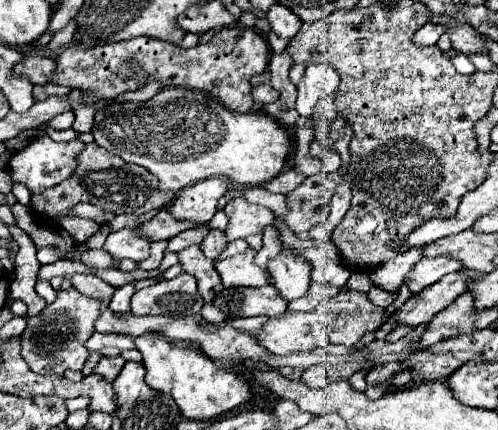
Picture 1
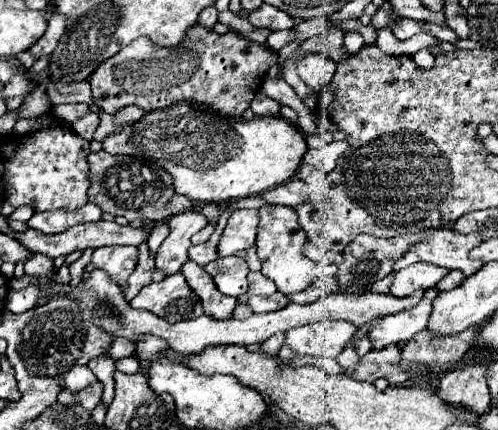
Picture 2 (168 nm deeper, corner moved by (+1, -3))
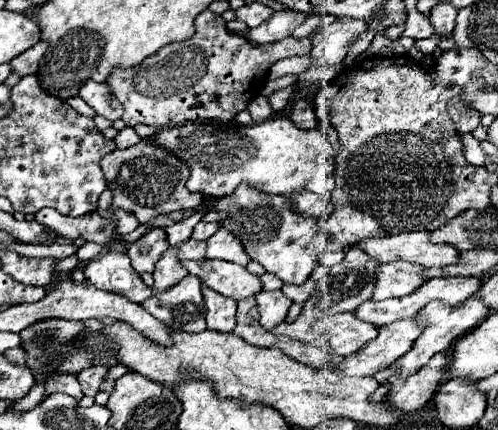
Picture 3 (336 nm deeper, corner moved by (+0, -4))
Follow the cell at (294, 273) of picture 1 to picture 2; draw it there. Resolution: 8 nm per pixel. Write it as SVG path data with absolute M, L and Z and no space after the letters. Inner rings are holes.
M263 205L259 211L259 227L257 227L257 255L263 263L261 273L275 281L277 289L285 295L307 289L315 279L315 263L303 255L303 245L307 241L305 231L297 223L297 213L293 207L285 205Z

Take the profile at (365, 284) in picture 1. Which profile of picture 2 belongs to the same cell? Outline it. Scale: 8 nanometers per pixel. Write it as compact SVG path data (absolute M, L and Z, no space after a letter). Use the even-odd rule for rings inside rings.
M437 229L437 231L433 231L425 241L413 243L413 245L409 247L409 251L407 251L399 261L395 261L392 272L387 277L373 283L373 285L369 285L367 290L389 294L389 287L393 281L393 273L403 267L407 267L407 265L411 265L411 263L417 263L417 261L433 263L433 265L439 265L439 267L445 267L445 269L459 269L459 271L463 271L463 273L469 277L469 275L473 275L475 271L481 269L481 261L473 261L473 259L469 257L469 251L471 251L473 247L477 247L479 243L481 243L479 233L461 235L461 233L455 233L453 229Z

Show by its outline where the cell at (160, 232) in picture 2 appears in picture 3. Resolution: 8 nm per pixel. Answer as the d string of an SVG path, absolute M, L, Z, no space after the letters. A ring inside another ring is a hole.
M194 212L194 216L184 218L182 222L176 222L172 226L164 228L166 236L168 236L168 242L170 244L178 244L182 240L188 240L190 234L192 234L192 230L194 230L194 226L200 222L200 218L202 218L202 212Z

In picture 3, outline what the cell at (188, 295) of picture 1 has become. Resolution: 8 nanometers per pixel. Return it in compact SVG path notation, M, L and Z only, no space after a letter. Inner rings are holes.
M194 276L182 278L164 292L154 292L142 306L172 330L202 332L206 330L206 306L200 292L200 280Z

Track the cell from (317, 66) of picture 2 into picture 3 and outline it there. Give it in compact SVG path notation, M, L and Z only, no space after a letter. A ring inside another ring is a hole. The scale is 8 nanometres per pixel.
M336 20L324 28L320 28L312 40L312 64L308 68L326 68L340 64L350 48L350 42L368 28L366 20Z

